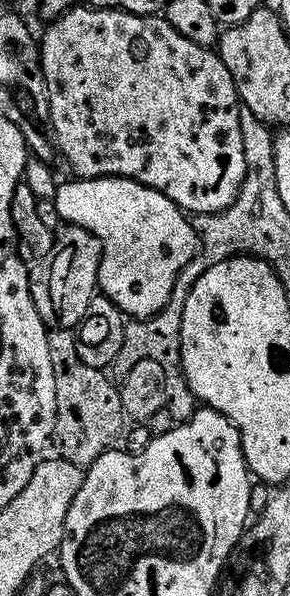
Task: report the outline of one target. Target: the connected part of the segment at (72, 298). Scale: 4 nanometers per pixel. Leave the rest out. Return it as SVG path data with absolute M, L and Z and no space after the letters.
M67 226L58 231L53 248L45 260L34 263L31 270L31 291L41 312L41 320L52 331L74 331L89 304L99 290L99 262L103 259L103 245L89 232L76 226Z

